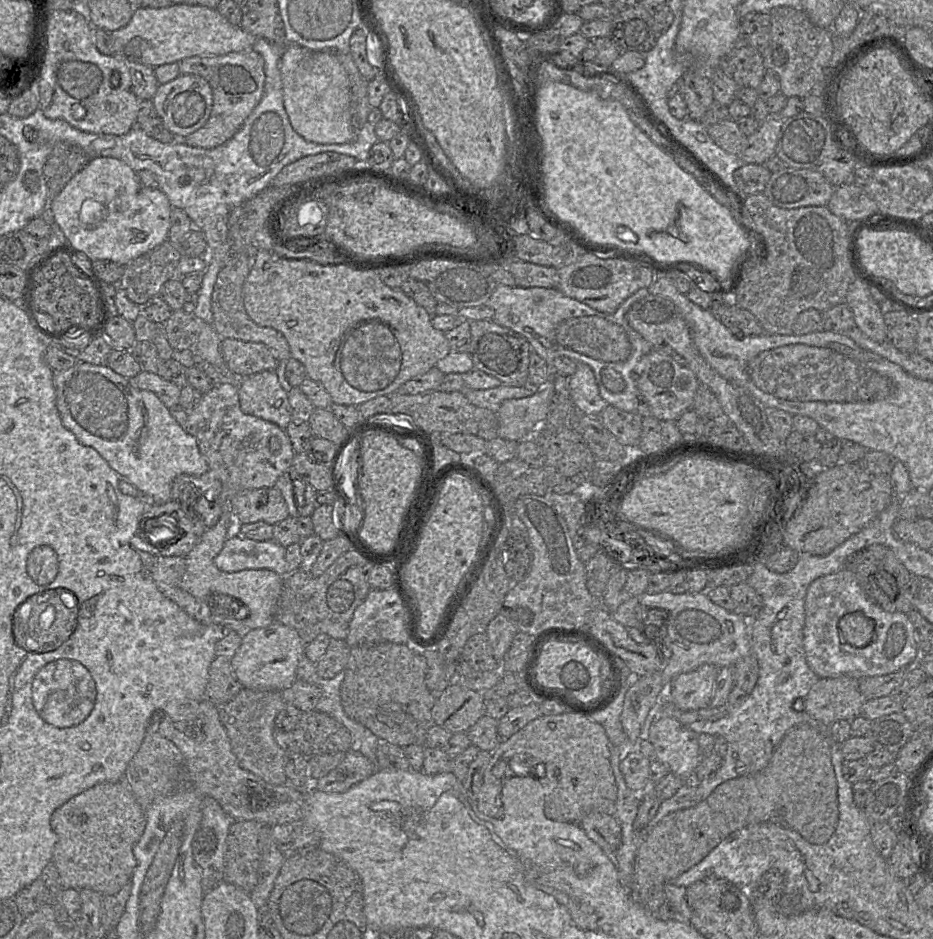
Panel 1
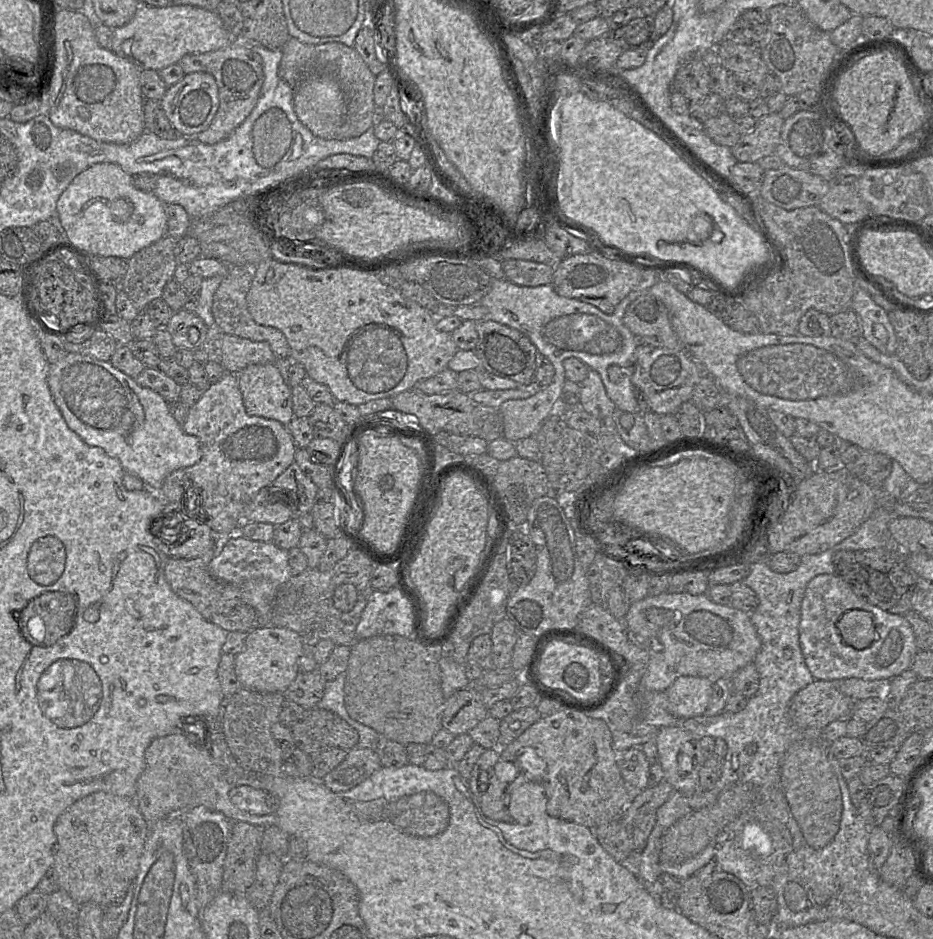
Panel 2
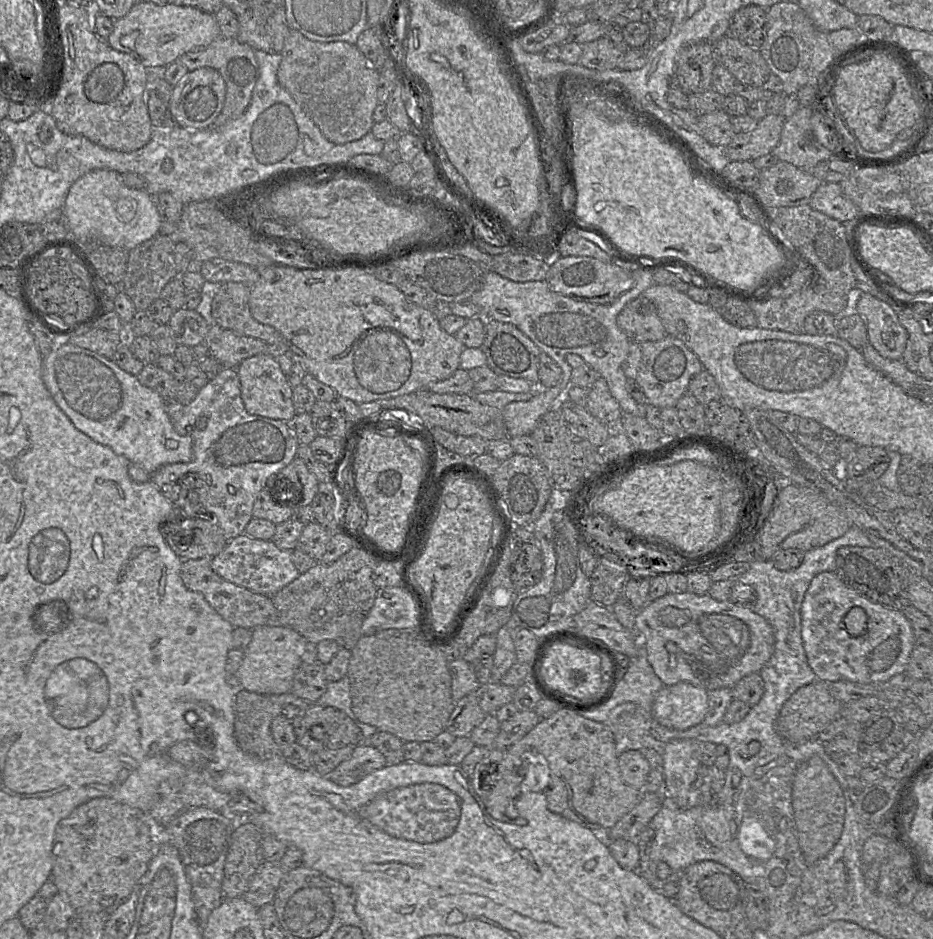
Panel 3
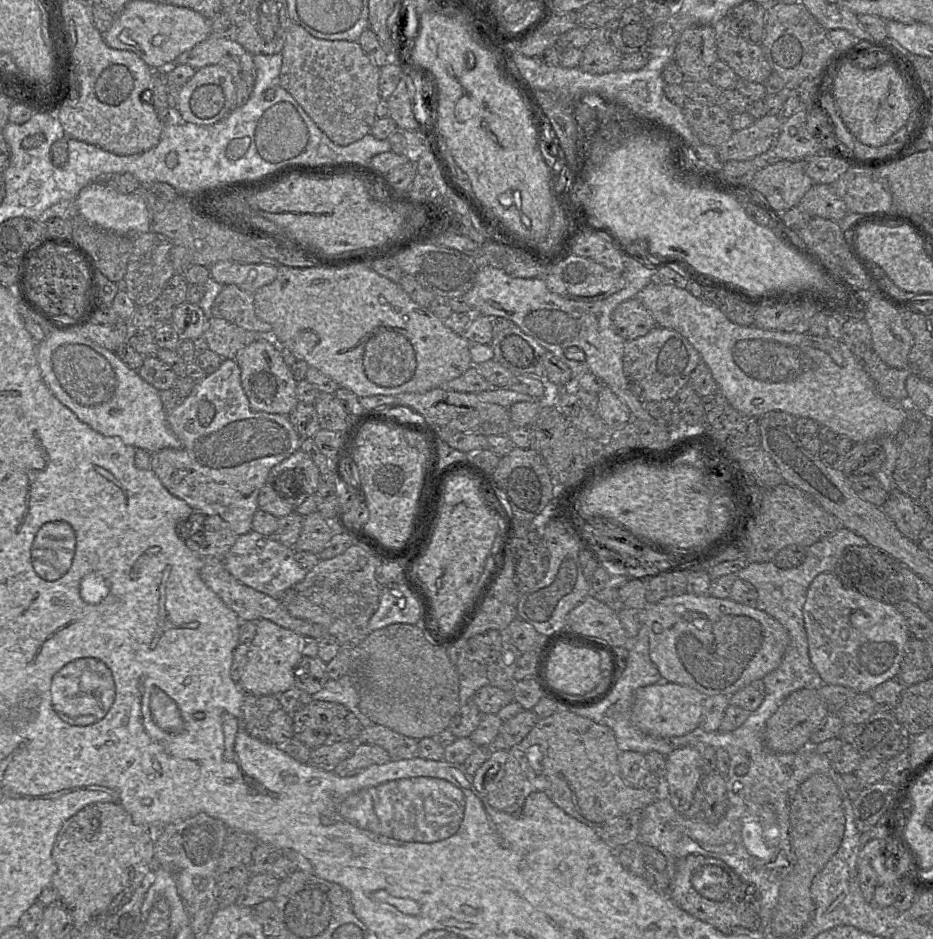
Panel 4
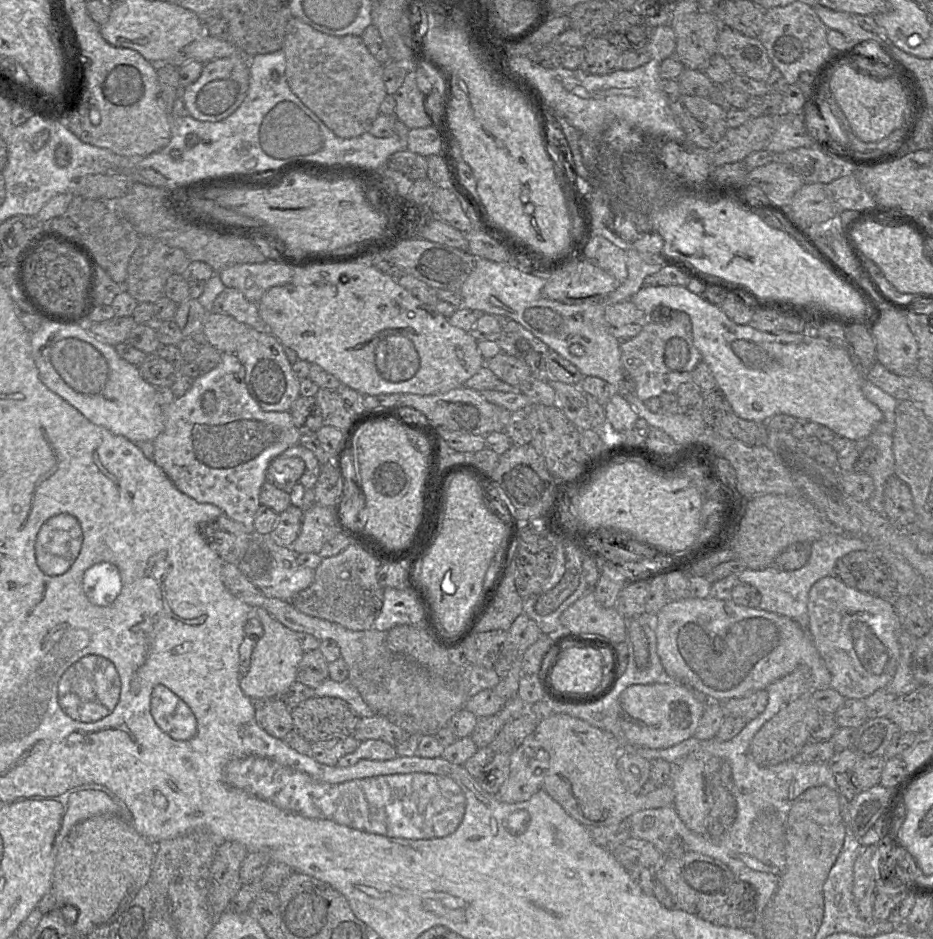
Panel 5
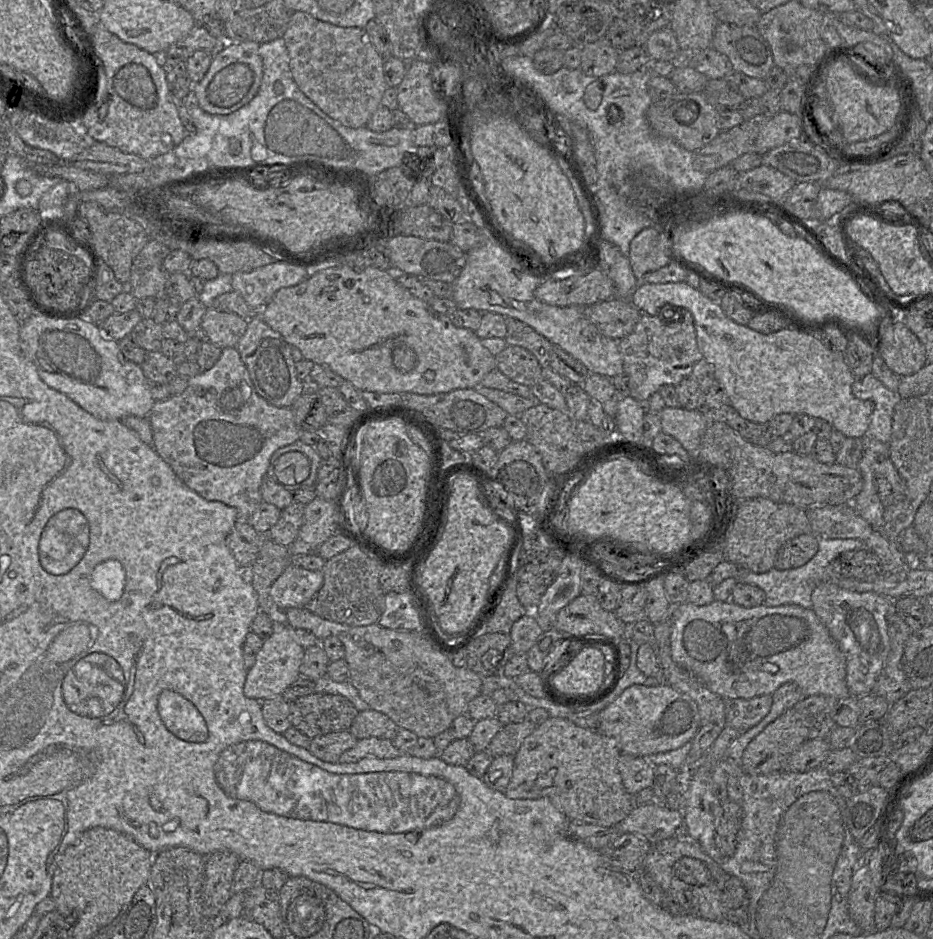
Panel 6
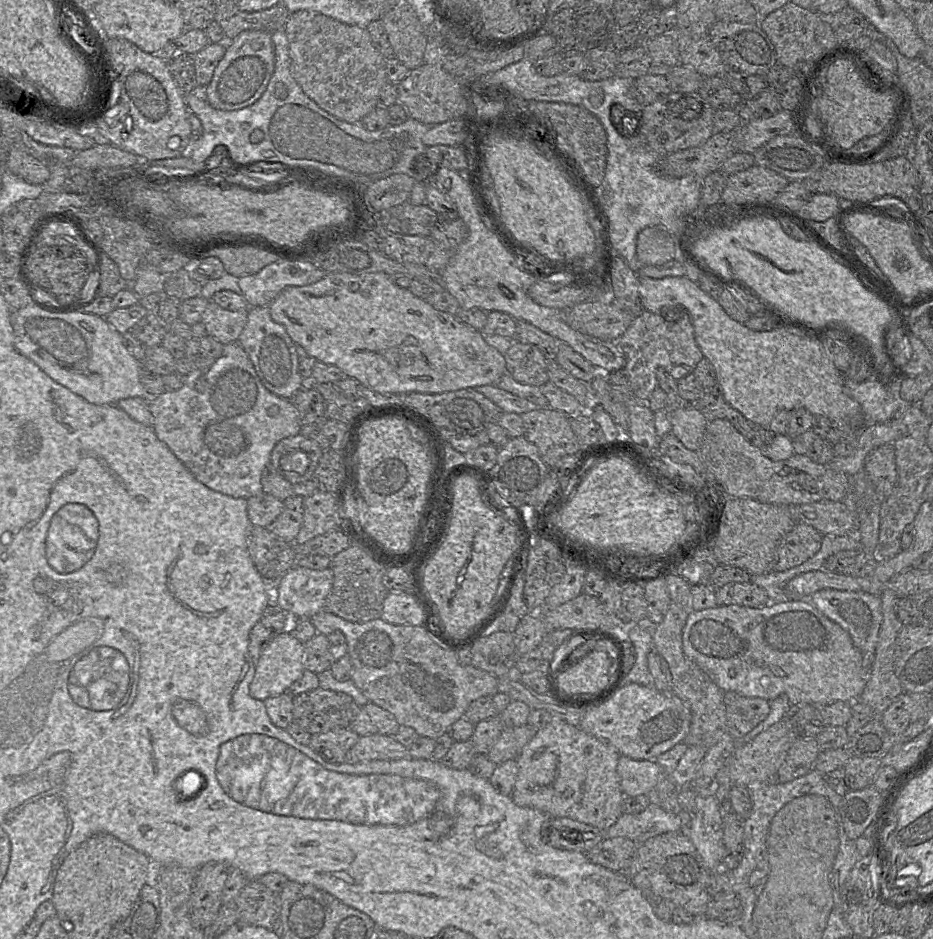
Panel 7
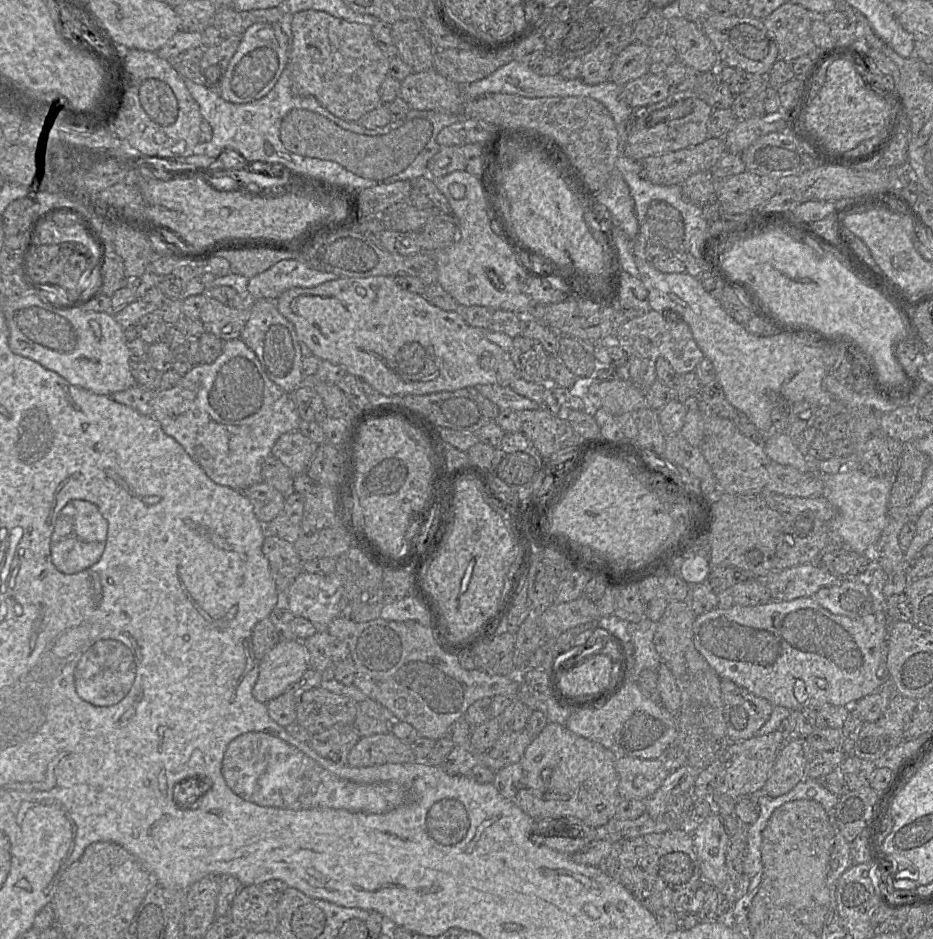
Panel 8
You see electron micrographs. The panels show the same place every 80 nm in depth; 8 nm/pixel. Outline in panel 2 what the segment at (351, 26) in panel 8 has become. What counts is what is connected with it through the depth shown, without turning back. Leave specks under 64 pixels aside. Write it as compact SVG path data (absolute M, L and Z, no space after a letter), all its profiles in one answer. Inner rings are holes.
M290 37L281 50L282 59L278 75L292 89L298 88L310 77L332 77L338 82L344 94L346 114L345 122L336 128L336 139L357 137L370 127L374 127L372 116L376 105L373 90L376 76L369 70L354 47L338 42L306 44Z

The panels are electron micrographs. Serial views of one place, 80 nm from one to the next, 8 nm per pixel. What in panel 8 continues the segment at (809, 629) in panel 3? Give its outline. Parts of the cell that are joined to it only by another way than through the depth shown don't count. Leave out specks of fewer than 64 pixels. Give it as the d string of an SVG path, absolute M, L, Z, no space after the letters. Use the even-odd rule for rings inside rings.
M860 577L846 578L840 584L821 588L813 597L832 614L852 619L862 618L873 611L868 586Z

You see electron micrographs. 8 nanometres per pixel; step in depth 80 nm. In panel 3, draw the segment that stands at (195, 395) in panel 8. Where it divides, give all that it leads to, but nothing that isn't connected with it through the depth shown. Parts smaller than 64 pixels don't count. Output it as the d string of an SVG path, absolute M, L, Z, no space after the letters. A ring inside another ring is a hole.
M223 367L214 379L199 388L195 399L183 407L180 417L173 418L173 426L178 434L191 438L194 459L189 463L163 465L151 475L150 480L185 516L188 515L184 508L188 505L198 514L197 517L215 521L226 538L231 540L244 533L253 518L255 499L262 489L269 489L275 500L277 492L291 492L290 486L276 484L276 475L297 457L298 440L285 421L251 415L246 411L237 369Z

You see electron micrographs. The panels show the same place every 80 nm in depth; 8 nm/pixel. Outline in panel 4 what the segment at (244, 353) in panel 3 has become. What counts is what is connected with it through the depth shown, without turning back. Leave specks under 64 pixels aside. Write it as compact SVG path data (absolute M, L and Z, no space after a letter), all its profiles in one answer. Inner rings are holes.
M216 317L207 320L204 338L208 349L217 353L222 359L235 359L242 348L259 339L272 339L271 335L249 331Z

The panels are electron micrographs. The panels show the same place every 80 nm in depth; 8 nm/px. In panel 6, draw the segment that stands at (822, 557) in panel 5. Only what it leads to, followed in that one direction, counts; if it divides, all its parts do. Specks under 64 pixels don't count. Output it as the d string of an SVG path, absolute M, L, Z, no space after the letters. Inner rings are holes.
M819 537L819 548L816 555L805 565L788 570L773 568L765 573L750 572L742 583L755 585L765 592L764 605L777 607L782 605L798 605L805 609L812 609L811 596L819 583L826 580L826 569L829 564L842 553L852 550L859 550L864 547L863 542L856 539L830 539Z

